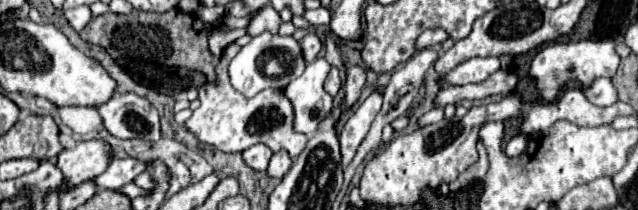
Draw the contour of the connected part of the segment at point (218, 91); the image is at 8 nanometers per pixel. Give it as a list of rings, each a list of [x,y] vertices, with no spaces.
[[[234,42],[222,52],[222,60],[218,64],[218,88],[206,84],[200,88],[200,108],[192,112],[186,120],[186,128],[196,134],[196,138],[204,144],[210,144],[222,152],[244,152],[246,148],[262,142],[272,152],[280,148],[286,150],[292,160],[304,150],[308,138],[304,134],[296,134],[292,130],[292,104],[284,96],[282,90],[262,90],[254,98],[246,98],[244,94],[236,92],[228,80],[228,64],[240,52],[240,46]]]

